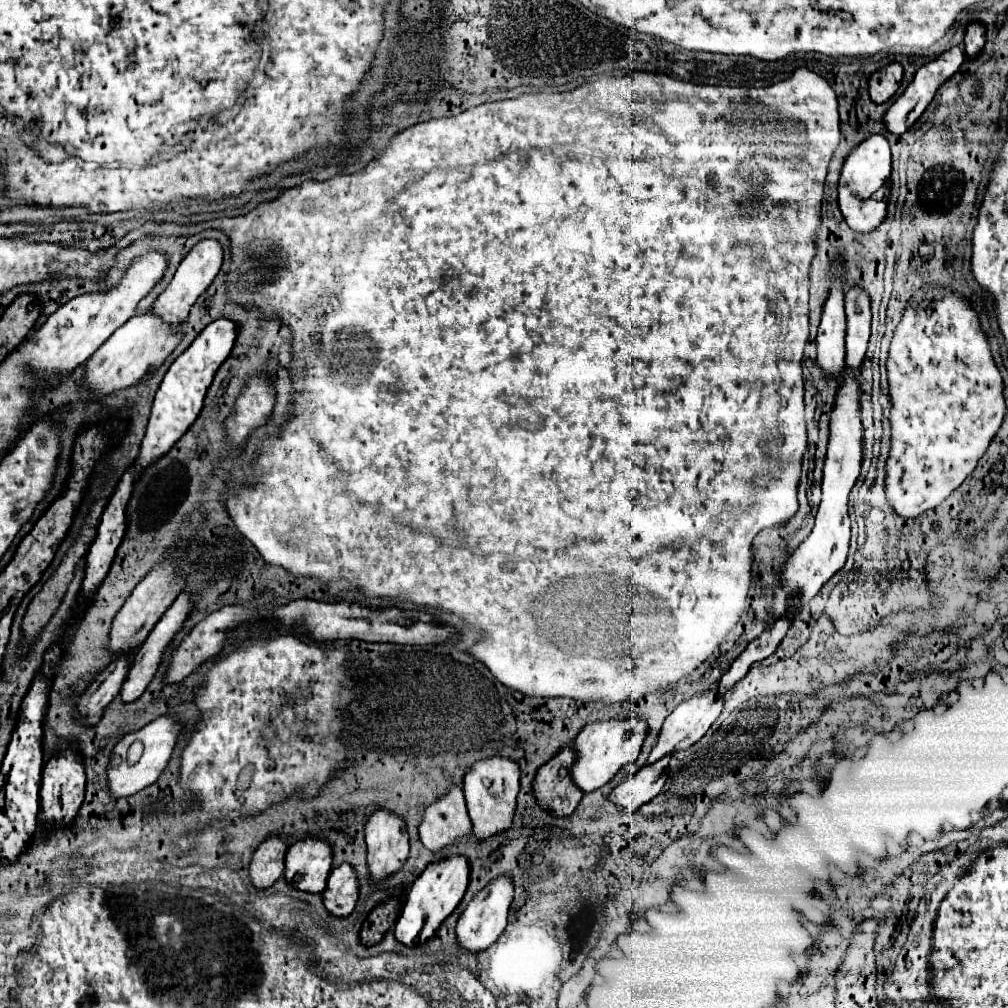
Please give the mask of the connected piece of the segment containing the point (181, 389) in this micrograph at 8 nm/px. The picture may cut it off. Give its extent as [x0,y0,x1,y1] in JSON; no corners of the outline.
[140,318,236,462]

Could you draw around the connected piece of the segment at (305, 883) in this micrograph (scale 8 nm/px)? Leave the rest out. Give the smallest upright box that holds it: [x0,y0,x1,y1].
[284,842,332,894]

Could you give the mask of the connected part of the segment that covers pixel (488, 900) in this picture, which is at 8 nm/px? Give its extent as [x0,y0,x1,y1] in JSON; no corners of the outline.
[456,878,512,952]

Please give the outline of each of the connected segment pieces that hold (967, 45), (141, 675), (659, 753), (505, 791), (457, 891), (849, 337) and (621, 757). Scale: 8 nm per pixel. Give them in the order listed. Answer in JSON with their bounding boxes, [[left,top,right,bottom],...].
[[964,22,984,58],[120,594,192,702],[646,686,724,764],[464,756,520,842],[394,856,468,948],[844,288,870,368],[572,718,646,792]]

